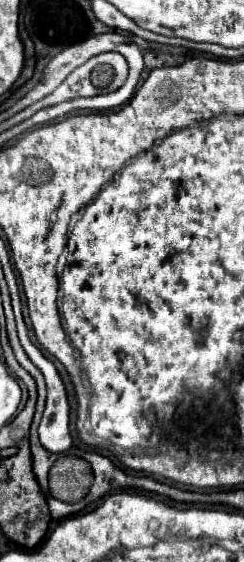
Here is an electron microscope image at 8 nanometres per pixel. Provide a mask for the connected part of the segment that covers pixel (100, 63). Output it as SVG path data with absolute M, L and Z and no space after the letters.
M105 52L105 54L99 54L95 56L93 60L87 60L83 66L79 66L77 70L73 70L69 74L69 78L49 96L45 96L43 100L35 102L33 106L21 110L17 114L17 118L21 118L21 122L25 118L31 118L37 110L43 110L45 106L53 106L53 104L61 104L61 102L67 102L67 100L75 100L75 98L87 98L87 96L99 96L99 94L111 94L115 90L119 90L123 84L125 84L125 78L127 78L127 62L121 54L117 52Z

